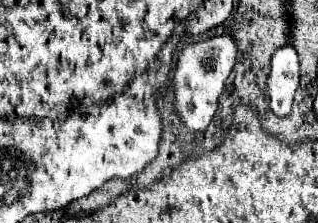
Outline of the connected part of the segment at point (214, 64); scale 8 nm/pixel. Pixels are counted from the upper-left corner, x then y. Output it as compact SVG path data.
M227 33L207 39L203 43L191 43L181 51L175 71L175 107L179 117L191 131L205 131L207 125L211 123L217 111L219 97L225 89L225 79L233 71L235 61L237 61L237 43Z

